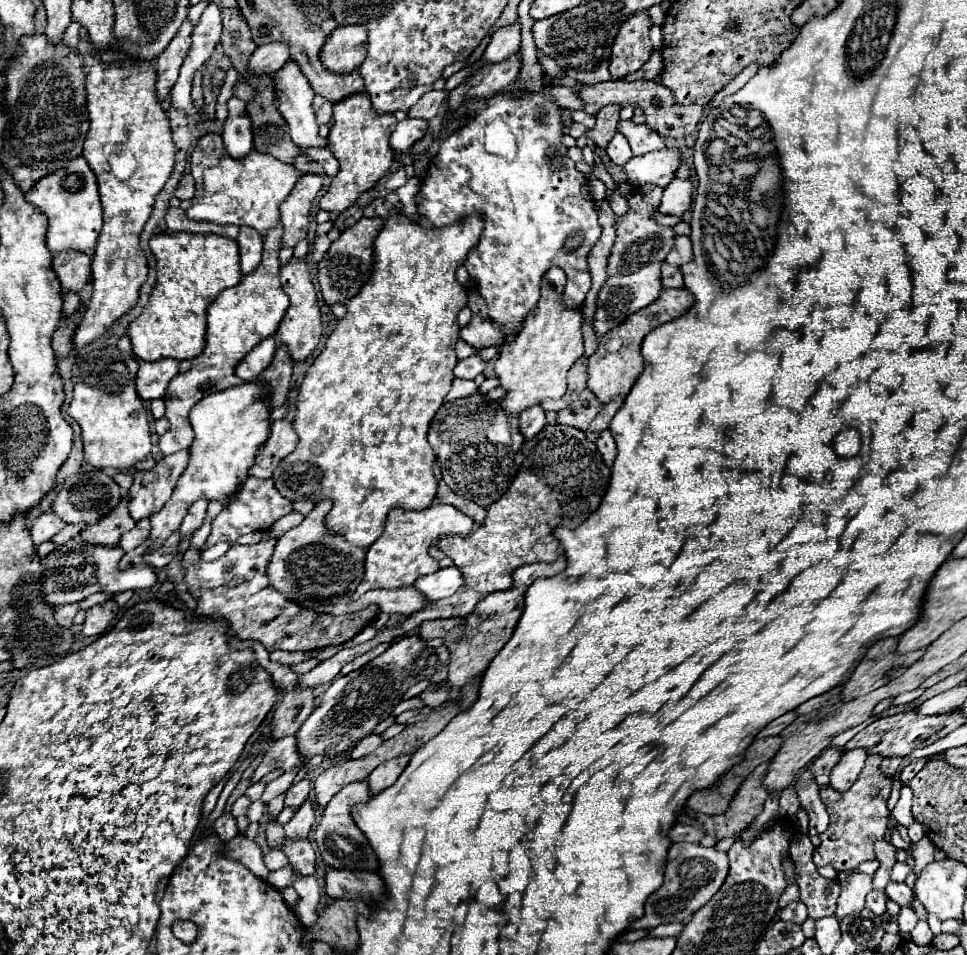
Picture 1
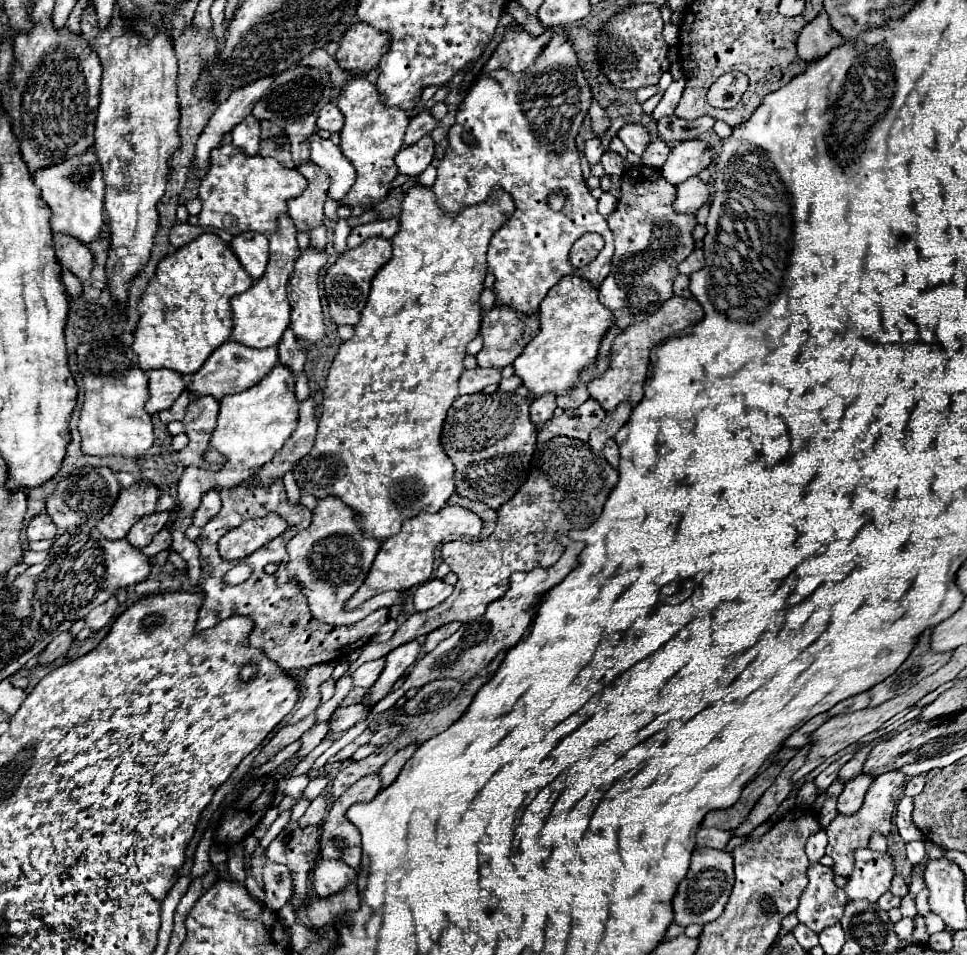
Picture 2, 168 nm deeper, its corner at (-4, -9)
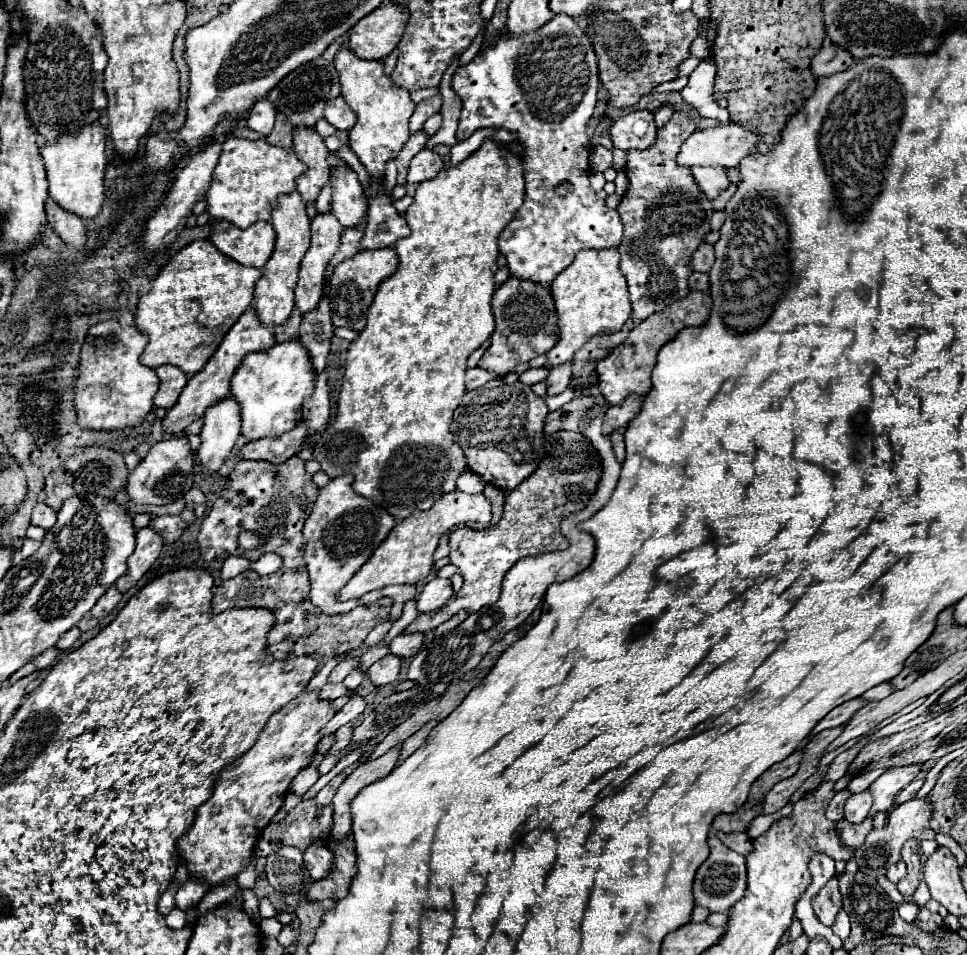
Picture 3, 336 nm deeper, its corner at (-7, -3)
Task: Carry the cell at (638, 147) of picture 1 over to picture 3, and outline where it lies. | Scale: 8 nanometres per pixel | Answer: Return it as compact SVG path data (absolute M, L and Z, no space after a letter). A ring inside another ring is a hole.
M636 111L620 117L612 129L610 139L616 149L648 149L652 139L656 139L656 125L650 111Z

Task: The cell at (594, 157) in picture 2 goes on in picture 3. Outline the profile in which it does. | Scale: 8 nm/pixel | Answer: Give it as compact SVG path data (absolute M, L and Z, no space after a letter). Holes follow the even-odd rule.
M598 145L592 149L592 169L594 171L606 171L612 169L612 151Z

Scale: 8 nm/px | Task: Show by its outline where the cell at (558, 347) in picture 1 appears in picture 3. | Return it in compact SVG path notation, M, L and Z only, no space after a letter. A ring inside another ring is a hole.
M618 247L580 251L572 267L560 273L550 287L560 317L560 341L546 353L548 369L572 359L572 355L596 333L618 331L632 313L628 285L620 271Z

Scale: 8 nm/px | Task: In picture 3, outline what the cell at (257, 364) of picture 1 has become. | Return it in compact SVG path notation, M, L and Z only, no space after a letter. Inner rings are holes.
M248 309L238 321L236 325L226 333L224 341L220 343L218 351L214 353L214 357L206 363L206 367L196 373L188 385L184 387L178 403L166 411L164 419L162 419L162 431L164 433L170 433L170 435L178 435L182 433L192 421L204 417L204 411L214 405L218 399L224 399L224 395L228 395L228 389L230 389L230 377L234 375L234 371L238 369L238 365L242 363L244 355L246 353L252 353L252 351L264 351L264 349L270 349L272 345L276 343L274 339L274 331L270 327L264 327L260 323L260 319L256 319L256 311Z

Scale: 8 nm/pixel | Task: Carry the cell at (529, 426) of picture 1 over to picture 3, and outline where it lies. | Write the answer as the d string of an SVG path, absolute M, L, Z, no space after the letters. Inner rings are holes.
M572 359L568 363L562 363L560 367L554 367L546 379L548 385L548 395L558 395L562 393L572 377Z

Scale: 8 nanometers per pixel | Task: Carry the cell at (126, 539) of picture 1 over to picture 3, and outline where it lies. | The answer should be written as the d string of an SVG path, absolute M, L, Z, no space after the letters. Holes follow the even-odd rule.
M162 515L150 521L150 527L164 539L164 543L174 543L186 531L186 521L180 515Z

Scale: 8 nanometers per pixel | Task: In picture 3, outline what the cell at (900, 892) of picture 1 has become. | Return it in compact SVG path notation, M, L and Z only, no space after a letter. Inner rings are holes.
M898 861L896 865L892 865L890 869L888 869L888 879L892 881L892 883L898 883L900 879L904 879L906 877L906 863L904 861Z

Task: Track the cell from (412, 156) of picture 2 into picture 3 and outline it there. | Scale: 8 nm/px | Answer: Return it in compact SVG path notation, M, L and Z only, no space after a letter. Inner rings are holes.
M422 149L420 155L416 155L410 161L410 169L408 169L408 183L422 183L428 179L434 179L440 171L444 169L444 161L438 153L434 153L432 149Z

